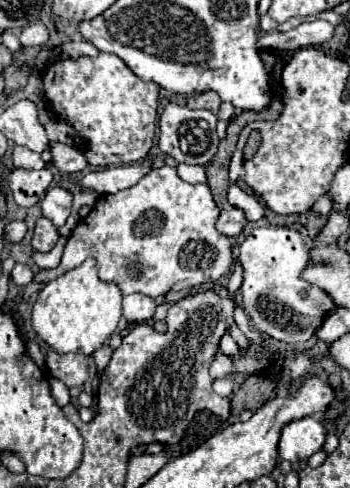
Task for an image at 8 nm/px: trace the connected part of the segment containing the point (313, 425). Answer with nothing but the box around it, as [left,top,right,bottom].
[279,416,327,464]

